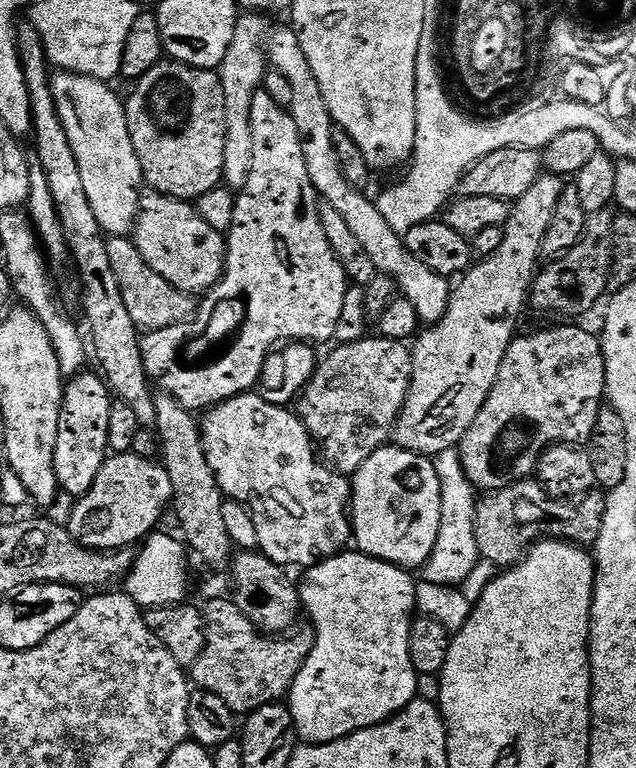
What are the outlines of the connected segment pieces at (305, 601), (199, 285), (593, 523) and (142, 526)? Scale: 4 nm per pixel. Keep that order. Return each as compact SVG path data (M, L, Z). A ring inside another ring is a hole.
M345 550L338 556L332 556L329 560L323 560L320 564L315 564L313 568L307 569L303 573L304 581L299 581L300 602L306 616L309 616L311 627L314 629L316 641L310 650L310 658L302 666L298 678L294 678L292 691L286 697L288 708L292 711L294 726L297 737L305 745L309 744L329 744L335 740L346 738L363 728L373 728L376 724L384 724L392 719L418 696L418 677L414 670L414 662L410 662L410 630L416 609L416 586L417 581L412 580L411 571L399 568L396 564L388 564L384 560L378 560L375 556L368 556L359 550Z
M155 190L140 193L140 213L136 215L134 243L146 258L150 270L162 274L170 286L189 294L207 293L224 276L225 233L214 230L189 201Z
M535 479L519 480L497 492L479 497L474 518L481 561L497 564L497 569L507 570L524 559L529 548L541 540L562 540L577 546L595 545L606 518L607 495L593 490L575 502L555 500L548 495L544 485Z
M112 454L105 459L102 470L98 470L94 486L73 503L76 505L72 508L72 517L66 520L66 527L82 546L95 552L112 552L143 541L172 503L170 474L163 463L133 454Z

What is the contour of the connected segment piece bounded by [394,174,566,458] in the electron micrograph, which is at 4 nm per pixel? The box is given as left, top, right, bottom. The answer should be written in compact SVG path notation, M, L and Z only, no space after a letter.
M545 174L512 204L512 217L505 222L502 246L494 254L483 257L479 262L455 281L452 297L446 314L439 323L425 327L415 337L412 348L412 388L400 411L394 433L395 447L417 452L420 456L435 458L442 451L456 448L460 440L474 426L478 410L490 398L490 390L498 378L502 358L517 335L516 323L529 303L532 281L536 279L538 265L542 260L542 242L550 222L554 222L554 210L562 198L565 181L559 176Z

